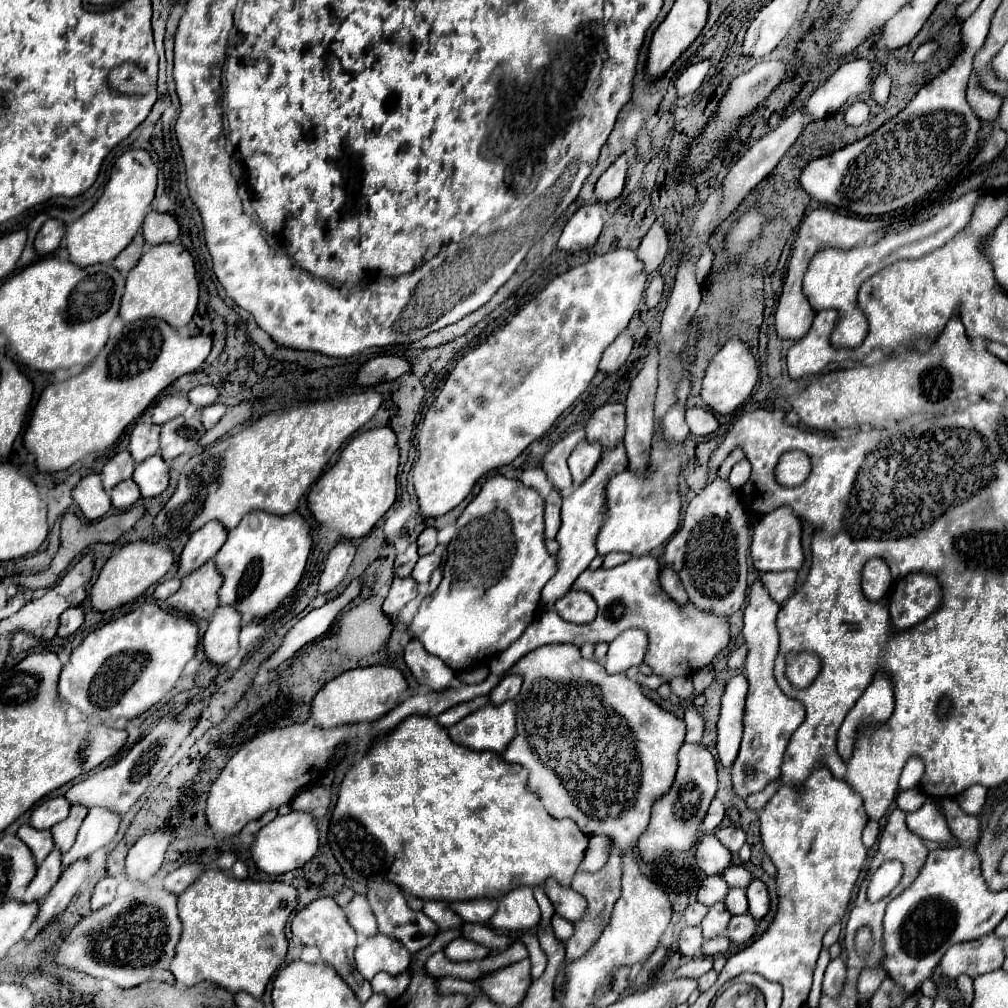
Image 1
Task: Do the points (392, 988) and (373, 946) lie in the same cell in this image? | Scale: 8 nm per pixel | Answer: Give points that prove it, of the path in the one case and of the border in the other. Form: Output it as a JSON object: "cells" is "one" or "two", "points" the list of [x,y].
{"cells":"two","points":[[370,981],[378,973],[381,972],[389,973],[393,976],[398,976],[402,973],[405,973],[408,970]]}

